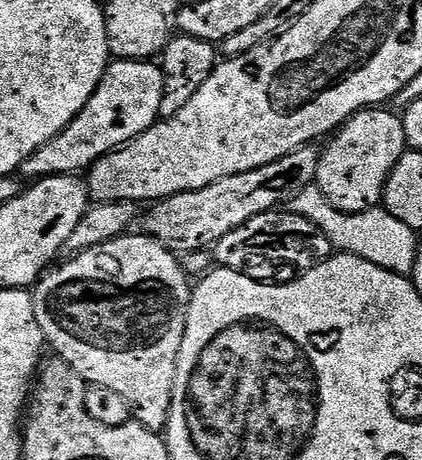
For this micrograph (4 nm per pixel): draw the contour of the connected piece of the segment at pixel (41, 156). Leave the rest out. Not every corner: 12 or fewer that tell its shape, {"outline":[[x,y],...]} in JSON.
{"outline":[[157,63],[106,65],[21,175],[85,173],[160,119]]}

